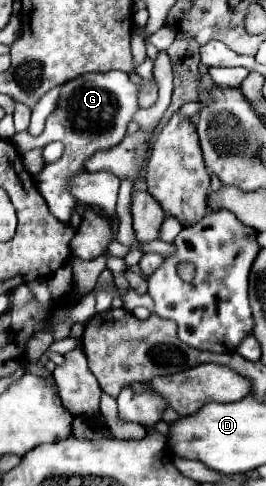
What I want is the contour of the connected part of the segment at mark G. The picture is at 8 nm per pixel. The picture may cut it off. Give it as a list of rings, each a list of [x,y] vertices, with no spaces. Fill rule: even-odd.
[[[91,72],[83,74],[61,86],[59,106],[47,118],[45,130],[41,136],[31,140],[29,148],[43,148],[51,140],[59,140],[65,146],[63,156],[57,161],[46,164],[35,176],[35,186],[39,194],[45,198],[49,210],[61,220],[69,222],[69,216],[75,208],[73,196],[67,192],[67,180],[83,170],[83,162],[97,150],[107,150],[117,146],[131,122],[133,114],[139,110],[137,106],[137,86],[129,80],[125,72]]]

